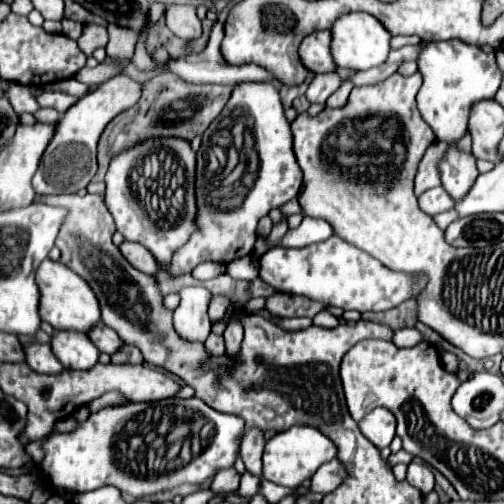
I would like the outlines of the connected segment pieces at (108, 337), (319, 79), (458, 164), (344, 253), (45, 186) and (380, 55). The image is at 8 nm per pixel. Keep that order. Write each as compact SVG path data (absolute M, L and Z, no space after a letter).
M99 322L97 326L93 326L89 332L89 338L91 342L97 346L99 352L107 352L107 354L113 354L117 352L117 348L121 348L123 340L117 336L117 332L109 326L105 326L103 322Z
M337 70L333 72L323 72L323 74L315 74L315 78L311 80L309 88L307 88L307 98L309 102L325 102L339 86L341 86L341 76L337 74Z
M451 144L447 156L443 158L439 172L443 188L453 198L455 204L463 200L463 196L469 192L469 188L475 184L475 178L479 176L475 166L475 156L457 150L455 144Z
M331 236L323 242L315 242L303 248L277 246L265 252L259 262L261 280L273 288L287 294L307 296L329 306L339 306L343 310L383 312L399 306L405 300L417 298L427 286L427 278L423 274L393 272L339 236Z
M117 74L103 82L95 92L79 98L59 120L57 132L47 146L39 170L33 176L33 188L37 194L61 194L79 192L85 188L97 172L97 140L105 126L123 110L135 106L141 98L141 84L125 74Z
M349 12L339 16L331 26L331 56L339 68L369 70L387 60L387 54L391 50L389 40L391 34L385 26L379 24L377 18L373 18L367 12Z

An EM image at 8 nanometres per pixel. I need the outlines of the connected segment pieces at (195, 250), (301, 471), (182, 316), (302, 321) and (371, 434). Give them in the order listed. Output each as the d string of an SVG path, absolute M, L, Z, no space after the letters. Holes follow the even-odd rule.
M241 82L233 88L231 98L227 100L221 114L209 124L203 134L203 142L197 150L197 170L195 170L195 198L197 198L197 216L195 232L189 240L173 252L173 258L167 266L159 264L159 270L177 278L191 272L201 262L221 262L229 264L235 258L249 256L253 252L257 234L257 222L269 210L283 206L299 194L301 188L301 168L293 156L293 136L289 122L283 114L283 104L279 100L279 90L271 82ZM229 148L235 148L237 160L231 160Z
M291 426L289 430L275 434L265 444L263 474L271 476L271 482L275 482L279 486L297 488L305 480L309 480L321 464L333 460L335 456L337 456L337 446L333 444L333 440L323 436L317 428L313 428L313 426Z
M183 288L179 292L181 304L173 312L173 328L187 342L205 342L211 332L207 304L211 292L205 288Z
M275 318L273 324L285 328L285 330L303 330L309 328L313 322L311 318Z
M375 408L359 422L359 430L379 450L387 448L395 438L395 416L387 408Z

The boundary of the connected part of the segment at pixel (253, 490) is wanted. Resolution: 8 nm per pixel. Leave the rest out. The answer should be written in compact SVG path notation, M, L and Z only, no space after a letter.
M243 472L241 474L239 494L243 494L243 496L255 496L259 492L259 486L261 486L261 476L255 476L251 472Z

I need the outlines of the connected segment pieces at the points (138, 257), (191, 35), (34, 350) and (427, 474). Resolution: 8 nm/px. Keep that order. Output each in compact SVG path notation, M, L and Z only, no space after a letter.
M125 240L119 246L119 250L121 250L121 254L127 258L127 262L133 268L137 268L137 270L141 270L145 274L155 274L157 272L157 262L155 262L153 254L145 246L141 246L137 242L127 242Z
M171 6L167 10L167 26L185 42L197 40L201 36L201 22L193 6Z
M31 342L31 344L25 344L23 350L25 350L25 362L29 364L31 370L41 372L41 374L55 374L63 370L61 362L53 356L49 344Z
M411 462L407 472L407 482L413 484L421 494L429 494L435 487L434 474L427 464L423 462Z

